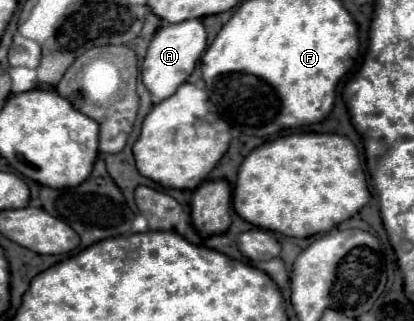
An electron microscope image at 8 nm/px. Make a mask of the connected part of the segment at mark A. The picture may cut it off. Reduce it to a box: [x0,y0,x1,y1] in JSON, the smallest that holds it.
[142,20,206,100]

